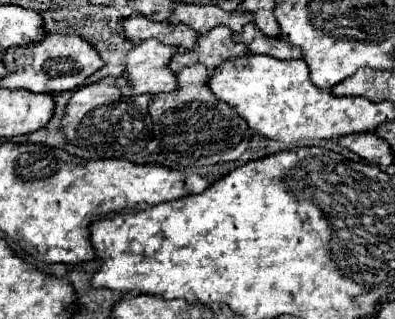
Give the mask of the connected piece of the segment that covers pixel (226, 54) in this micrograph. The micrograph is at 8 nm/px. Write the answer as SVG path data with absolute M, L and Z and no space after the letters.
M217 26L211 32L199 36L199 42L197 42L195 50L179 50L175 54L175 58L171 60L169 68L173 72L179 72L179 70L183 70L191 64L201 62L209 70L215 70L225 60L239 58L239 56L245 56L245 54L249 54L245 44L235 42L233 32L227 26Z

